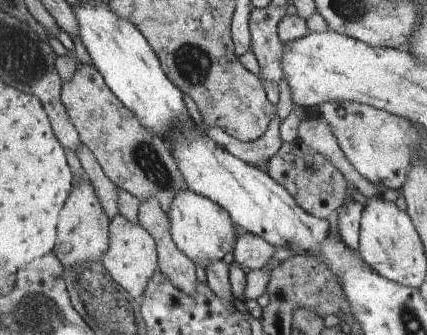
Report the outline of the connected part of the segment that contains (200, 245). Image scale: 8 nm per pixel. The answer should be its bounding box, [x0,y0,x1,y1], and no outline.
[168,187,236,269]

